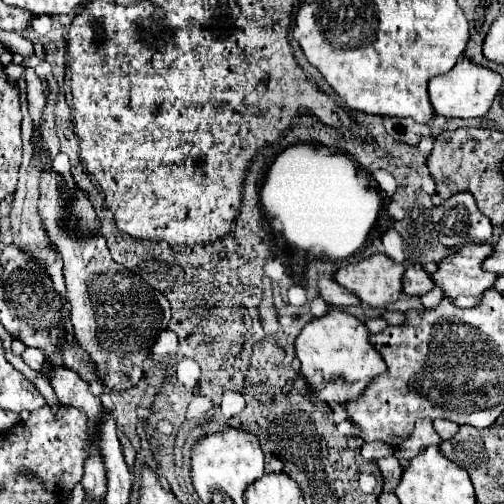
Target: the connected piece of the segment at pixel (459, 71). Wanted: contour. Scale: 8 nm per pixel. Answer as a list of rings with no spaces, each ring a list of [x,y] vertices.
[[[463,57],[463,61],[459,61],[449,73],[433,77],[429,81],[429,101],[431,101],[437,117],[445,117],[445,119],[483,117],[489,111],[497,91],[501,89],[501,81],[503,79],[499,73],[495,73],[487,67],[481,67],[481,65],[473,63],[471,59]]]

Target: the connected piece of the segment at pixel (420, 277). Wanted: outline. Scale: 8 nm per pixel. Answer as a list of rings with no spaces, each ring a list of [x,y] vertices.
[[[409,265],[403,273],[403,293],[407,295],[425,295],[427,291],[431,291],[435,285],[431,283],[431,277],[423,271],[423,269],[415,269],[413,265]]]

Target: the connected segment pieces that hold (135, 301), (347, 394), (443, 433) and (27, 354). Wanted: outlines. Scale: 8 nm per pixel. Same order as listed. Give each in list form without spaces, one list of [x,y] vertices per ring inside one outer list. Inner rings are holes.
[[[33,137],[31,143],[35,147],[35,157],[41,159],[45,177],[49,177],[39,181],[39,215],[55,251],[63,259],[63,275],[67,285],[65,299],[71,303],[75,337],[97,363],[99,375],[109,389],[129,389],[143,377],[143,361],[151,353],[151,347],[159,337],[157,333],[165,331],[169,325],[169,301],[139,275],[115,263],[101,233],[89,241],[71,239],[71,231],[67,231],[67,225],[63,223],[63,219],[67,219],[65,197],[57,185],[57,173],[51,169],[51,159],[45,153],[45,143],[37,137]]]
[[[331,309],[319,319],[311,319],[295,339],[295,355],[301,361],[301,375],[313,387],[319,399],[331,403],[347,403],[357,399],[367,383],[383,373],[385,361],[369,343],[369,329],[363,321],[347,311]]]
[[[435,419],[435,421],[433,421],[433,427],[435,427],[435,431],[439,433],[439,437],[441,437],[443,441],[451,439],[451,437],[457,433],[457,429],[459,429],[459,425],[455,425],[455,423],[451,423],[451,421],[445,421],[445,419]]]
[[[27,347],[25,351],[23,351],[23,361],[31,367],[31,369],[35,369],[35,371],[41,371],[39,367],[43,365],[43,361],[45,361],[45,355],[41,353],[41,349],[35,349],[35,347]]]

